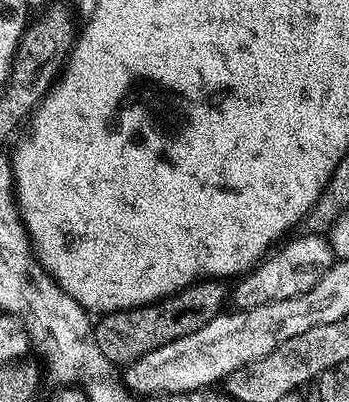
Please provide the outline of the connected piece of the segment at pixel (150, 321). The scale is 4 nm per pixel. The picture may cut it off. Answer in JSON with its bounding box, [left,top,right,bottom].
[93,277,228,365]

